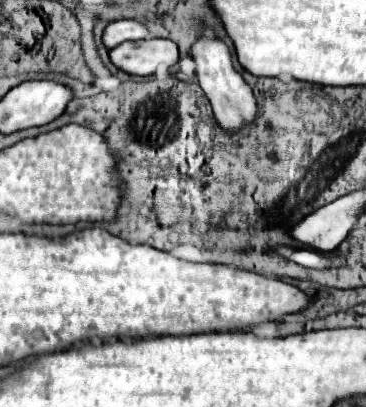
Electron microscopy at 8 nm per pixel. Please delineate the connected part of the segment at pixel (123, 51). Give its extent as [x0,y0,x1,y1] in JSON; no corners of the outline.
[109,39,179,75]

